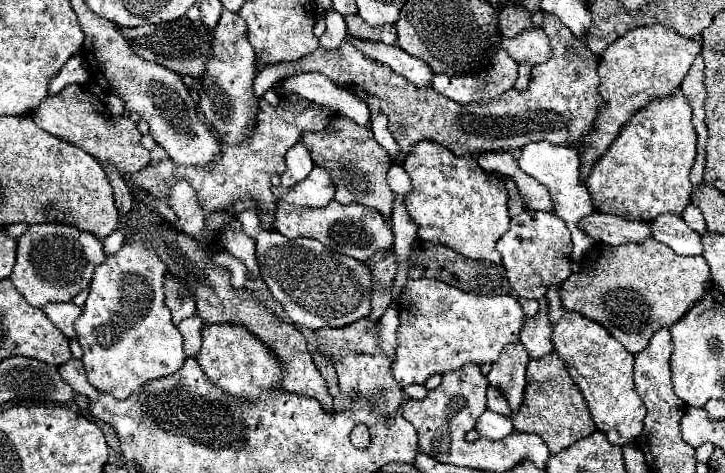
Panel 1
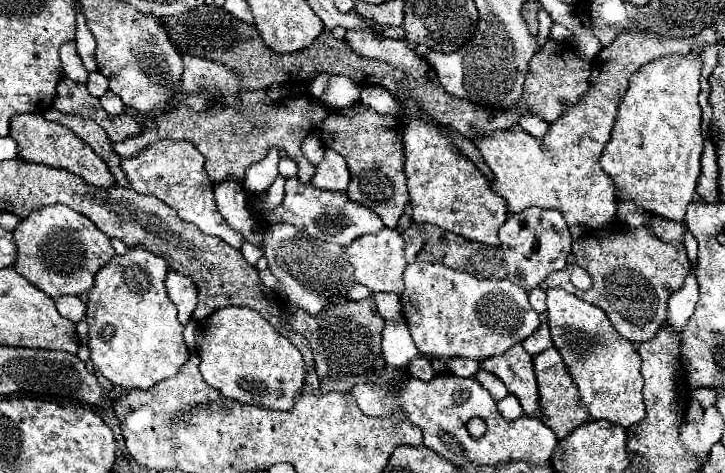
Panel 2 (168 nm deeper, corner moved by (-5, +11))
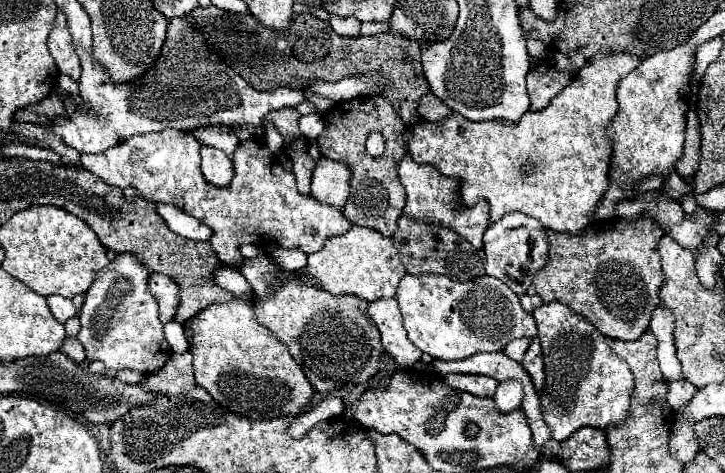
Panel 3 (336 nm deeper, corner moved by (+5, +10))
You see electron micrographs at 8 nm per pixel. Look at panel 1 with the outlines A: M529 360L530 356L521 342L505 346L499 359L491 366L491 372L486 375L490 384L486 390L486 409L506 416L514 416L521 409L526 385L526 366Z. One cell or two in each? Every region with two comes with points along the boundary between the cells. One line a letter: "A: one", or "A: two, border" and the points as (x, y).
A: two, border (490, 386), (495, 387), (503, 395), (512, 414)

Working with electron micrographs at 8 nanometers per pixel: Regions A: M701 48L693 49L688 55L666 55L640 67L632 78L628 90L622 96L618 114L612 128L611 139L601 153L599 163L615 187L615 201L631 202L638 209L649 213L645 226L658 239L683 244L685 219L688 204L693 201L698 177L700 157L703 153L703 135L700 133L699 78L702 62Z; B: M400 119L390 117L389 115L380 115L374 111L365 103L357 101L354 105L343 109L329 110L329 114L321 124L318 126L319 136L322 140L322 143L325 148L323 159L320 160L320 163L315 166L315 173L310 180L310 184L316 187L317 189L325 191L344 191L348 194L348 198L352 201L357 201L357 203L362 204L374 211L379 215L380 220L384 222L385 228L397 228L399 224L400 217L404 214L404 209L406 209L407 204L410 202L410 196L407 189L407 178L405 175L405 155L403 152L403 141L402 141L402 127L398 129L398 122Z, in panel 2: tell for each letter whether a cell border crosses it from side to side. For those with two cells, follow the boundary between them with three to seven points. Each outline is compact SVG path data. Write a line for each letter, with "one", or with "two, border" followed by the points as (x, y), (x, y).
A: two, border (651, 216), (663, 216), (682, 223)
B: two, border (325, 148), (335, 150), (346, 163), (350, 178), (346, 191)

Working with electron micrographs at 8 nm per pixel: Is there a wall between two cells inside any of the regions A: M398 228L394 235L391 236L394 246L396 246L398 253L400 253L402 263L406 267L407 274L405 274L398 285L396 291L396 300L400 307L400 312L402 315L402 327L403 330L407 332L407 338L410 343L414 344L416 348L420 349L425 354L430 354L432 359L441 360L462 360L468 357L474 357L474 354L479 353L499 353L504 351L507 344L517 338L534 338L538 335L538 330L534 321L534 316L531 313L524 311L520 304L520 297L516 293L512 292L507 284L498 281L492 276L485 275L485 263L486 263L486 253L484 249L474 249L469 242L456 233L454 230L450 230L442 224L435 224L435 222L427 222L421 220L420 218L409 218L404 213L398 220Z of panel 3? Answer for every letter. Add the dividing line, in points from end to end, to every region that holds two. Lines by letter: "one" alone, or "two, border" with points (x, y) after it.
A: two, border (407, 274), (439, 273), (459, 281), (484, 275)

